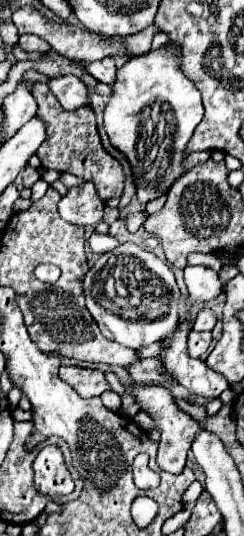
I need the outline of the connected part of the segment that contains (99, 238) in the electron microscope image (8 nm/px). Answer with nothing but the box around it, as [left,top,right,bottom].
[89,233,119,255]

